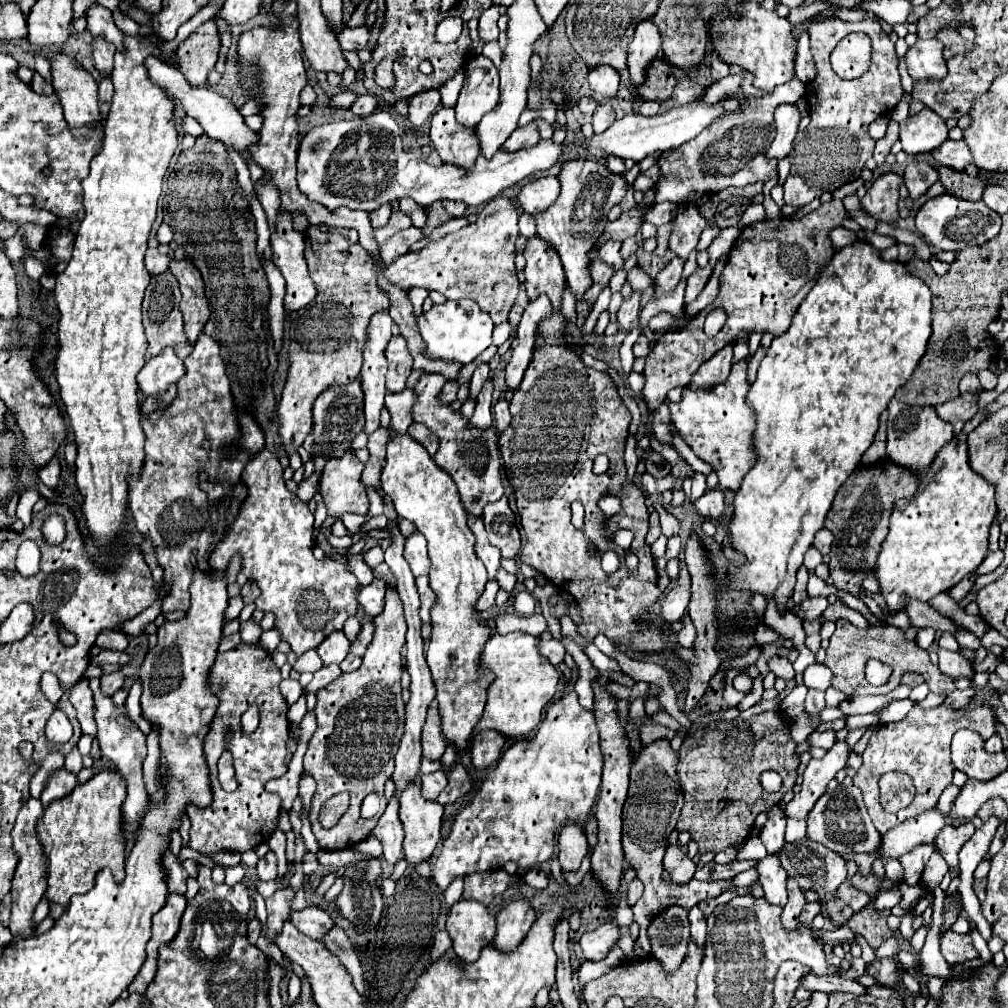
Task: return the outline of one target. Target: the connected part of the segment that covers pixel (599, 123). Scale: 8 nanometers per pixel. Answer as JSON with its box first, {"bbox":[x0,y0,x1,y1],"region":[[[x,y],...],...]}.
{"bbox":[591,103,615,133],"region":[[[599,103],[597,109],[595,109],[595,113],[593,113],[593,121],[591,121],[593,131],[595,133],[603,133],[613,121],[615,121],[615,109],[613,109],[613,105]]]}

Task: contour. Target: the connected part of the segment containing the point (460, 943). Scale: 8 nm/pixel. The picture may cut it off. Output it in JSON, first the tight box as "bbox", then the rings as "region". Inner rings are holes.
{"bbox":[447,901,495,961],"region":[[[479,901],[455,903],[447,917],[447,931],[453,939],[453,951],[465,961],[477,959],[481,949],[495,937],[495,925],[495,915],[491,915]]]}

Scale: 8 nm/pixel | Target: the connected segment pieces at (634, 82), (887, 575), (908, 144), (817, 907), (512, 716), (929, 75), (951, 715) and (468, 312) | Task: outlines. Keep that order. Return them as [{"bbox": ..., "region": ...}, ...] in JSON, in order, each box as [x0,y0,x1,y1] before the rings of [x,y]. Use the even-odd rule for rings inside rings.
[{"bbox":[627,21,661,89],"region":[[[653,21],[639,23],[627,53],[631,89],[637,89],[639,85],[645,83],[645,69],[649,67],[653,57],[659,55],[659,49],[661,49],[661,37],[655,23]]]},{"bbox":[873,435,997,613],"region":[[[955,435],[933,459],[933,465],[929,467],[929,475],[921,479],[913,499],[901,499],[893,507],[889,533],[881,545],[881,551],[877,555],[877,563],[873,569],[875,579],[879,583],[879,591],[885,597],[887,611],[889,613],[903,611],[907,605],[907,599],[929,601],[931,597],[943,591],[949,591],[965,575],[973,573],[987,555],[989,527],[995,519],[995,513],[997,513],[995,487],[969,467],[967,445],[961,443]]]},{"bbox":[901,109,947,155],"region":[[[921,109],[917,115],[901,121],[901,143],[909,155],[921,155],[937,149],[947,139],[947,125],[931,109]]]},{"bbox":[801,901,822,925],"region":[[[818,901],[807,902],[801,911],[801,923],[803,925],[811,925],[811,921],[821,913],[822,906]]]},{"bbox":[475,631,559,737],"region":[[[495,631],[485,645],[481,667],[493,671],[495,681],[489,687],[485,713],[475,727],[475,733],[481,733],[483,729],[495,729],[505,737],[529,735],[539,725],[541,711],[553,699],[559,683],[559,671],[539,653],[537,639],[523,631],[507,635],[499,635]]]},{"bbox":[905,39,947,79],"region":[[[917,39],[905,55],[909,75],[919,79],[941,79],[947,73],[947,63],[943,59],[943,43],[939,39]]]},{"bbox":[853,705,995,835],"region":[[[913,705],[913,709],[901,721],[881,725],[871,735],[869,745],[863,753],[863,765],[857,771],[857,775],[853,777],[853,783],[861,789],[863,799],[865,799],[865,807],[869,811],[869,817],[873,819],[873,825],[877,827],[877,831],[881,835],[889,829],[893,829],[895,825],[899,825],[903,821],[909,821],[909,819],[917,817],[919,813],[929,811],[937,805],[939,795],[953,781],[955,767],[951,763],[951,757],[949,757],[949,745],[951,745],[951,737],[957,729],[973,729],[977,733],[981,733],[981,737],[987,741],[995,731],[995,721],[993,721],[991,709],[989,707],[977,707],[969,713],[963,713],[959,709],[941,707],[941,705],[933,707],[933,709],[921,709],[919,705]],[[885,771],[909,773],[909,777],[915,783],[913,803],[907,809],[903,809],[901,813],[895,813],[895,815],[883,811],[883,807],[879,803],[879,795],[877,795],[879,793],[877,781],[879,781],[881,773],[885,773]]]},{"bbox":[417,301,495,363],"region":[[[447,301],[443,305],[433,305],[431,311],[417,317],[417,325],[427,345],[427,357],[459,363],[471,363],[479,353],[483,353],[493,341],[491,333],[495,327],[489,313],[481,311],[479,305],[473,305],[473,301]]]}]

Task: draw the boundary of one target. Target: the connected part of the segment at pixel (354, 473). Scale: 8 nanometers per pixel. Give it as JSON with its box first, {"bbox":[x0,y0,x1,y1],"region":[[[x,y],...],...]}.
{"bbox":[321,451,369,515],"region":[[[353,451],[345,453],[341,459],[327,461],[321,473],[321,495],[329,515],[343,513],[369,513],[369,499],[365,485],[361,483],[363,463],[355,457]]]}

